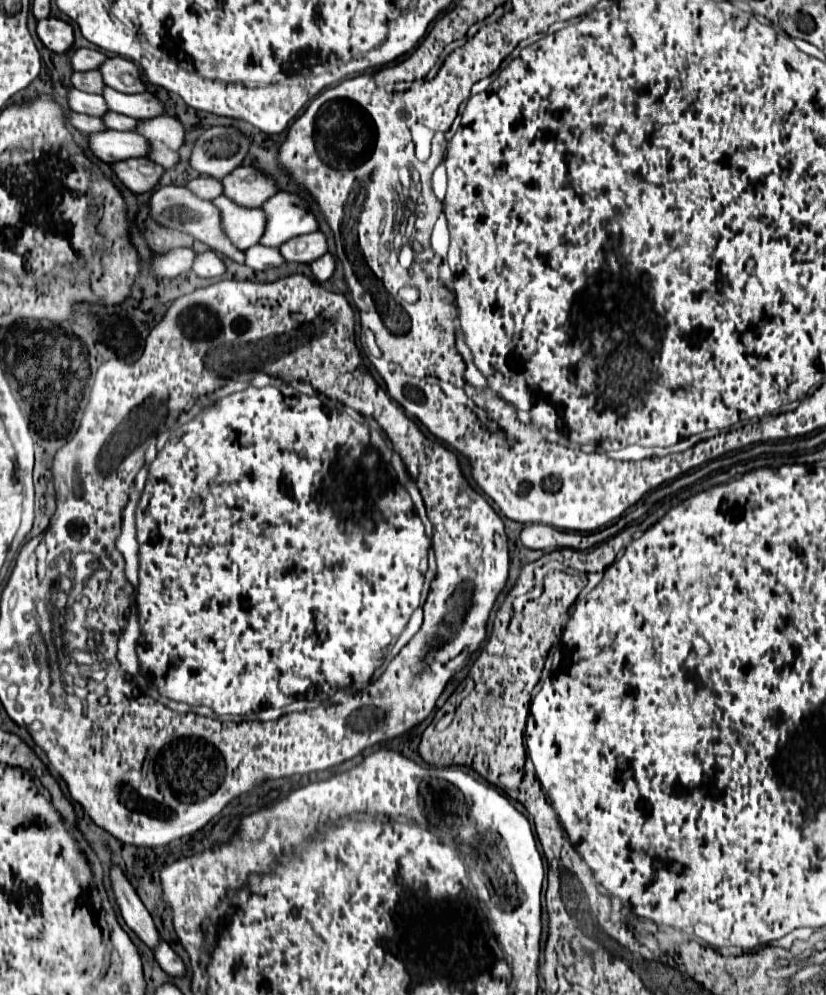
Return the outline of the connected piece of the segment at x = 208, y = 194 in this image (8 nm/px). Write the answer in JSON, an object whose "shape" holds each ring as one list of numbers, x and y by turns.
{"shape":[[196,177,186,183,186,189,194,191,194,195,198,195,200,199,216,199,218,195,222,195,220,181,212,177]]}

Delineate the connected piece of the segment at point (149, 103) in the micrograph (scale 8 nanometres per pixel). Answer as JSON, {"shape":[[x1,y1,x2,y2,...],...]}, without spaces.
{"shape":[[104,87,102,97,108,105,110,111,114,113,122,113,134,119,150,119,152,115,162,115,164,109,160,105,160,101,150,95,150,93,134,93,134,95,126,95,126,93,118,93,112,87]]}

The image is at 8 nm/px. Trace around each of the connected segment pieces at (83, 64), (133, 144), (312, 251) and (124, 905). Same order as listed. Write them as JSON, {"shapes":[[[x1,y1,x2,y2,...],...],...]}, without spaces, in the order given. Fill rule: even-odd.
{"shapes":[[[76,49,70,55,70,63,74,71,88,71,88,69,98,69,98,65,106,59,102,51,92,51,92,49]],[[98,131,86,135,88,149,104,163,114,163,130,157,146,157,148,143,134,131]],[[314,231,308,235,292,237,286,243,282,243,278,249,284,261,288,263,312,263,328,251,328,245,326,245,326,237,320,231]],[[110,863,110,883,112,883,114,899,120,907,120,913,124,917,126,925,152,949,158,939,158,931,154,927,154,921,152,921,148,909,144,907,144,903,140,901,140,897,136,895,134,887,126,879,124,871,114,863]]]}

